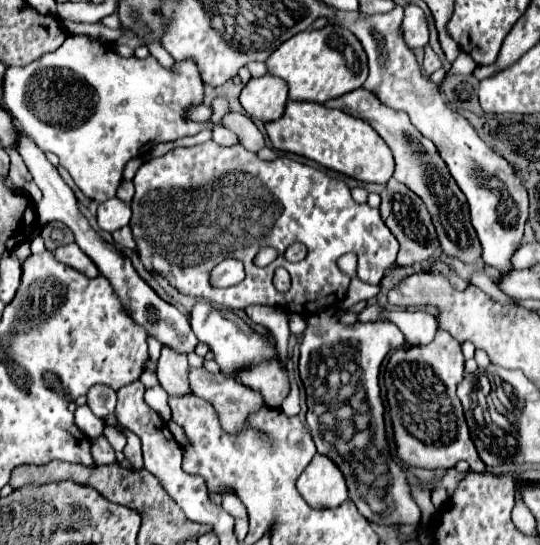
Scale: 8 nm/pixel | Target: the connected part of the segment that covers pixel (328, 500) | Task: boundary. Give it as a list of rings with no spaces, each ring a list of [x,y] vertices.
[[[314,455],[298,479],[298,491],[310,507],[338,507],[348,499],[344,475],[326,455]]]

